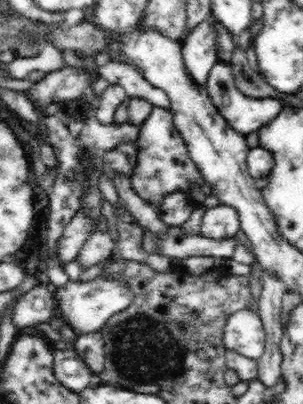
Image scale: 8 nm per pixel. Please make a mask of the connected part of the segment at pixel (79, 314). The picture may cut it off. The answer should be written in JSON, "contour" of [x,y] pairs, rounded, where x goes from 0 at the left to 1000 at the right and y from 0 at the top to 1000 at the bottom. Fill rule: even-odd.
{"contour":[[[323,683],[287,700],[267,700],[264,691],[224,696],[211,708],[188,710],[175,720],[188,750],[185,782],[205,787],[251,829],[290,829],[330,819],[373,777],[409,767],[439,745],[439,723],[406,693],[340,688],[340,683]]]}

